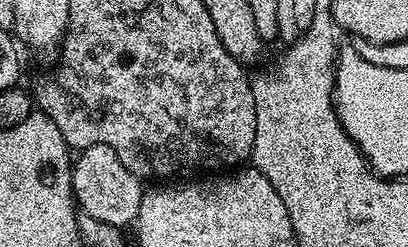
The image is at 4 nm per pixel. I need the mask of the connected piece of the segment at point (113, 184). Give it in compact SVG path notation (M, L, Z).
M95 144L91 148L80 151L72 159L73 197L80 213L86 218L94 218L103 224L111 224L118 228L136 223L141 195L142 179L136 178L127 168L123 168L123 160L115 152L115 148L107 148L107 144Z

